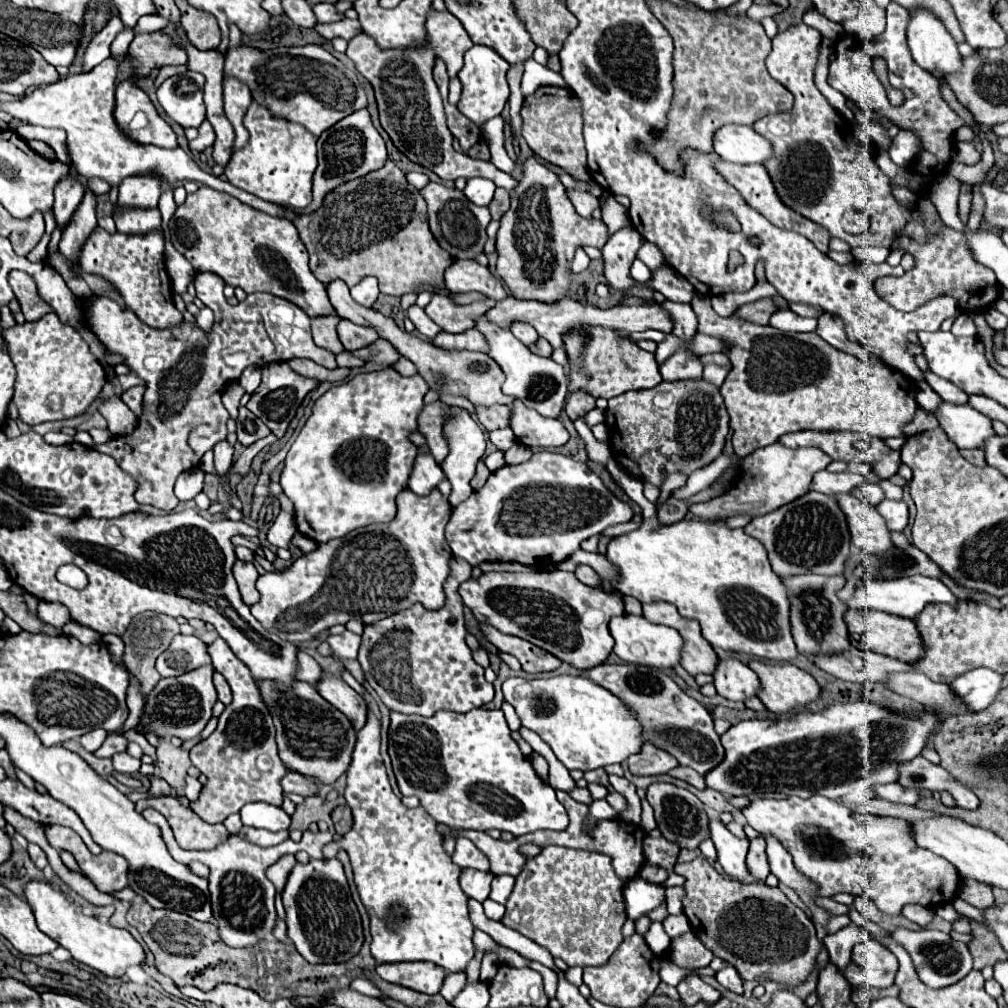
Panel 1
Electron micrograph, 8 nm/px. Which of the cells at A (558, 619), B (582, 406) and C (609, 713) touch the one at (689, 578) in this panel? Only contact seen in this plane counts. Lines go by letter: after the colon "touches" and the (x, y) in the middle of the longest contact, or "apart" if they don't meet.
A: touches (619, 574)
B: apart
C: apart

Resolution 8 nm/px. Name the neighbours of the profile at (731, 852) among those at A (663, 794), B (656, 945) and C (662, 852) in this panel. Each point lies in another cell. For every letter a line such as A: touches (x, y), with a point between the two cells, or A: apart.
A: touches (709, 827)
B: apart
C: apart

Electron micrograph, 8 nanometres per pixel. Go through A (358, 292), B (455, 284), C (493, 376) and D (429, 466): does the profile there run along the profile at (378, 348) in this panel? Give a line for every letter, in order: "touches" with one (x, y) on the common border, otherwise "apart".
A: apart
B: apart
C: touches (392, 345)
D: apart

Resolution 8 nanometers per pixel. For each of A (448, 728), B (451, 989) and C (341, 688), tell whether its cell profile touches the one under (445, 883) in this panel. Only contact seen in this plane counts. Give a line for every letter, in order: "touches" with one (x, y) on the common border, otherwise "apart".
A: touches (428, 813)
B: touches (455, 971)
C: touches (365, 723)

